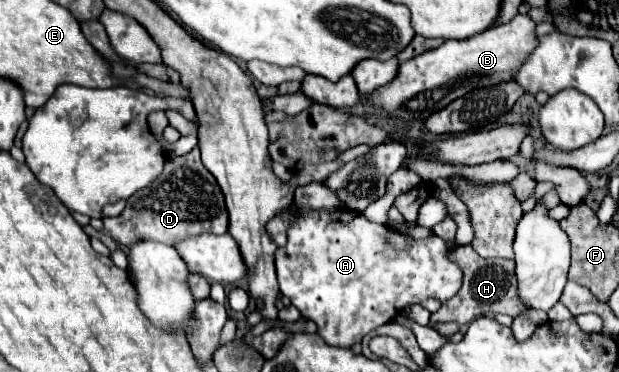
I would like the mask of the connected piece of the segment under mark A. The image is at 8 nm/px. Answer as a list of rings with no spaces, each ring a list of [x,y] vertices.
[[[292,202],[282,212],[292,214],[294,218],[288,226],[286,246],[278,248],[274,254],[280,292],[290,298],[292,306],[296,306],[304,318],[316,322],[318,334],[330,346],[350,348],[352,344],[360,342],[370,330],[376,330],[378,326],[394,320],[402,308],[422,304],[428,298],[446,302],[454,294],[458,294],[462,286],[462,268],[454,260],[450,260],[450,250],[438,236],[412,238],[386,224],[372,222],[364,214],[340,208],[314,210],[300,208]]]

